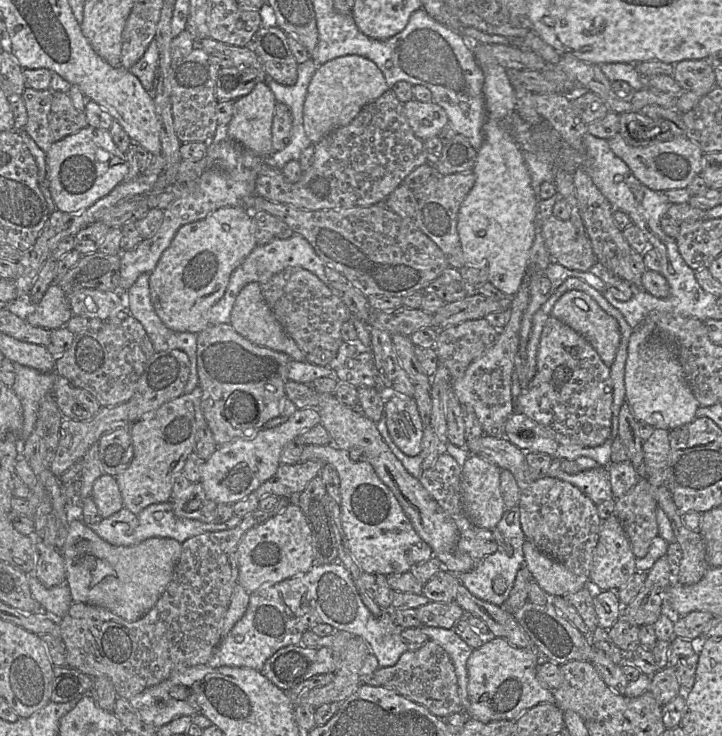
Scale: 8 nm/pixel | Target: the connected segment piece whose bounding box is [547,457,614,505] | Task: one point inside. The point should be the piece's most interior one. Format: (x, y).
(595, 483)

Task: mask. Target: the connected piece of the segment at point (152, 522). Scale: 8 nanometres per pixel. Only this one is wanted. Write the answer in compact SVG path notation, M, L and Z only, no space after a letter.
M171 501L152 504L137 514L133 514L124 506L108 518L101 519L98 523L87 525L100 538L113 546L133 546L148 538L172 538L182 544L187 539L205 533L230 530L238 526L242 518L234 515L222 524L205 523L198 520L180 518L174 514Z

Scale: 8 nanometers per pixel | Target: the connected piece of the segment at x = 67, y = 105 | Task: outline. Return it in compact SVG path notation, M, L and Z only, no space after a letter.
M52 91L49 127L53 142L74 134L88 126L86 115L72 105L68 93Z

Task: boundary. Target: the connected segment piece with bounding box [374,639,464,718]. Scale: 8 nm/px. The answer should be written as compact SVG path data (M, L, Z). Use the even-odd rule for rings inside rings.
M430 639L420 648L402 653L393 666L379 667L374 675L382 686L421 704L440 718L464 711L453 662L442 647Z

